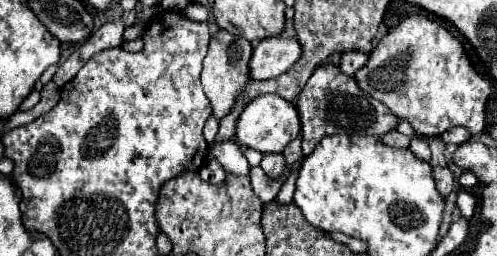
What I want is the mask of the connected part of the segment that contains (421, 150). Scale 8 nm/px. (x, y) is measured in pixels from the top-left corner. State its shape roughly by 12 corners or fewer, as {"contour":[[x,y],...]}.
{"contour":[[419,138],[411,140],[415,158],[429,162],[429,146]]}

